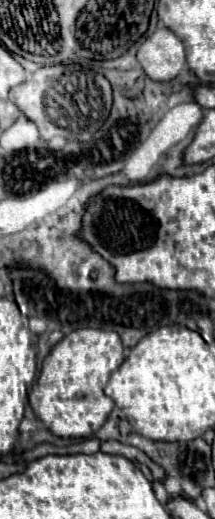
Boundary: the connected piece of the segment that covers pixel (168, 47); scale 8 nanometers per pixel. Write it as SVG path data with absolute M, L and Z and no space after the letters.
M158 28L152 36L148 36L140 44L136 58L146 76L156 82L176 78L186 62L182 42L168 28Z

